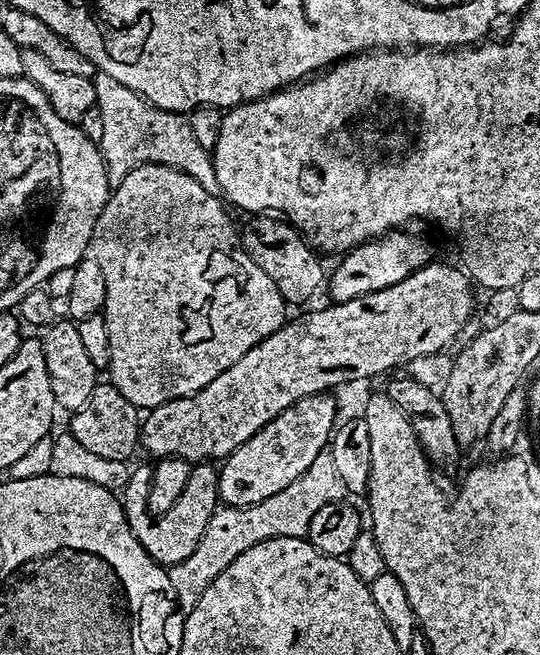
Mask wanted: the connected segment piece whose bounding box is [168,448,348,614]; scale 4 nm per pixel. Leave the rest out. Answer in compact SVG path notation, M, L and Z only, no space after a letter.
M325 448L314 458L306 474L294 478L294 482L290 482L286 490L278 490L278 494L266 498L266 502L245 508L217 507L210 522L206 522L206 534L202 534L198 546L194 546L194 554L168 568L175 607L179 611L181 608L181 613L184 614L192 612L194 606L198 606L198 598L206 594L206 586L210 586L210 582L214 582L214 578L218 578L218 574L222 574L222 570L226 570L226 566L230 566L234 558L238 558L238 554L250 550L250 546L258 546L258 542L279 536L307 537L310 522L318 514L318 510L330 502L345 499L347 494L345 482L335 469L331 449Z

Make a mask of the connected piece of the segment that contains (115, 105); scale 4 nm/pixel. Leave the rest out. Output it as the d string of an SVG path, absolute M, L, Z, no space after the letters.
M99 71L93 80L96 103L104 121L103 137L98 147L107 170L109 187L120 185L125 175L138 165L160 164L179 168L207 192L220 192L219 176L213 168L211 153L200 146L185 115L156 108L140 93L123 86L105 72Z

